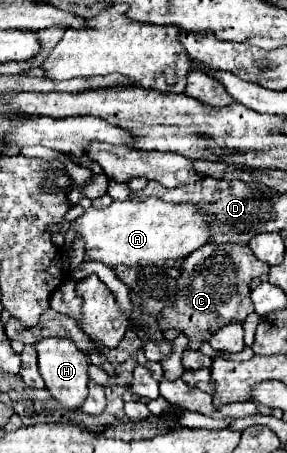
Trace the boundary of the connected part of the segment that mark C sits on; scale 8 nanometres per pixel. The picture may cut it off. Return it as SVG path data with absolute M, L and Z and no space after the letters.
M209 242L191 252L181 262L181 276L177 278L177 296L171 306L159 314L161 330L179 330L189 338L189 350L199 350L219 328L231 322L245 322L253 312L249 296L249 282L269 272L269 266L255 258L247 244L215 244Z

